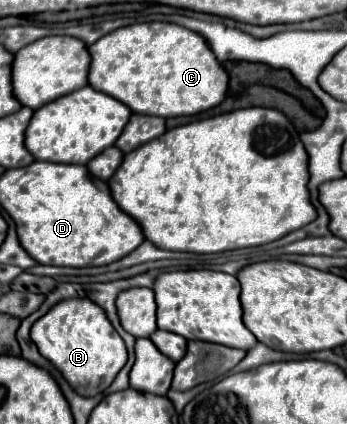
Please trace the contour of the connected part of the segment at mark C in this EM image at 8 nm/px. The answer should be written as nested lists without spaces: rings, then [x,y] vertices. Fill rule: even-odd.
[[[144,22],[118,28],[94,44],[88,46],[90,52],[90,70],[88,70],[88,84],[122,104],[126,104],[136,114],[150,114],[150,116],[190,116],[204,112],[212,106],[218,106],[228,88],[228,74],[220,66],[220,62],[210,54],[210,48],[202,40],[200,34],[186,30],[178,24],[168,22]]]

